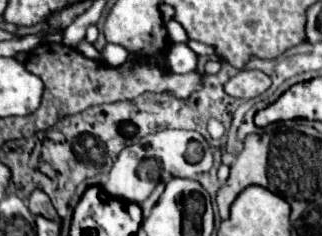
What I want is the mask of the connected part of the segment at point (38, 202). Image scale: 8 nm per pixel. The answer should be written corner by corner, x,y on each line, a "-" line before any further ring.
35,190
31,196
29,196
29,210
35,214
35,216
45,216
47,220
55,220
57,218
57,212
49,200
49,196
41,190

